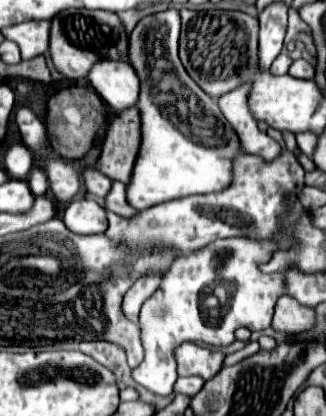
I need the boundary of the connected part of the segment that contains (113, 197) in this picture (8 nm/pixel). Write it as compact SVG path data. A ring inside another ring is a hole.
M113 182L111 194L105 198L105 209L125 218L130 218L131 214L137 214L137 210L133 210L125 200L125 184L123 182Z

